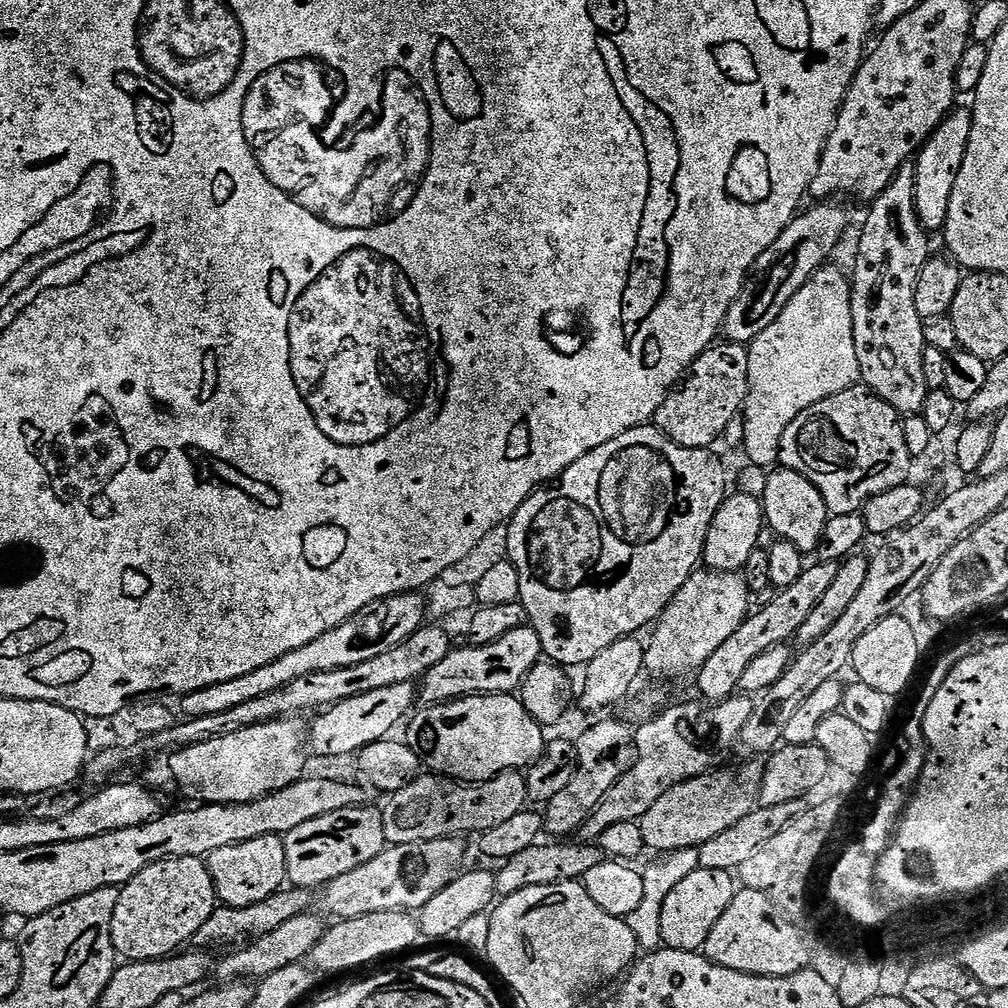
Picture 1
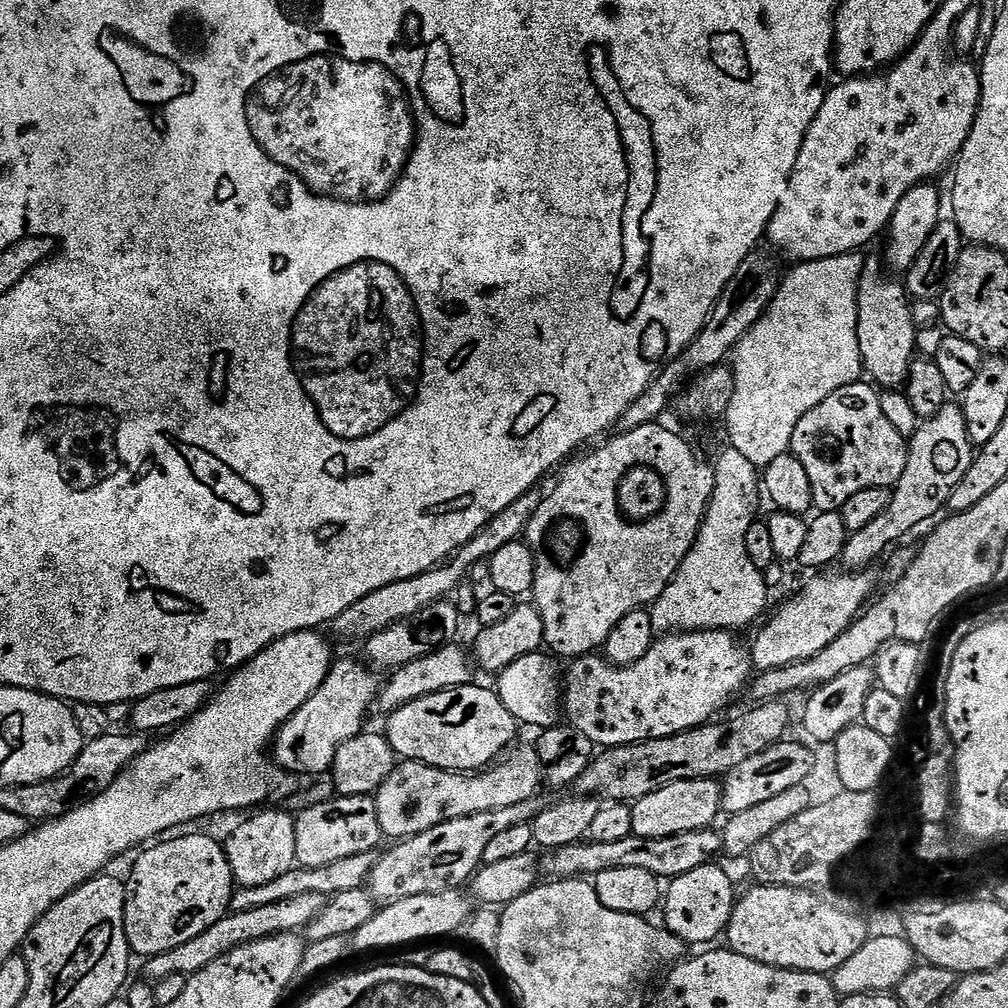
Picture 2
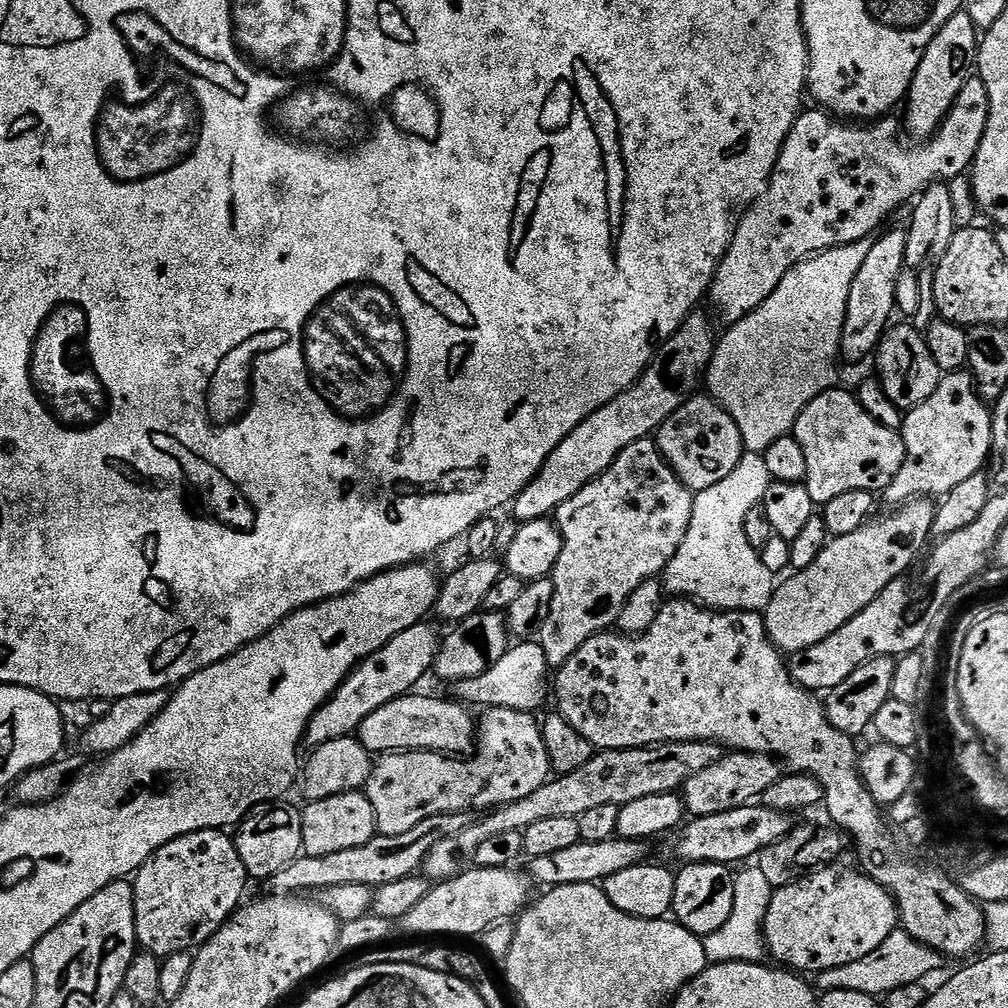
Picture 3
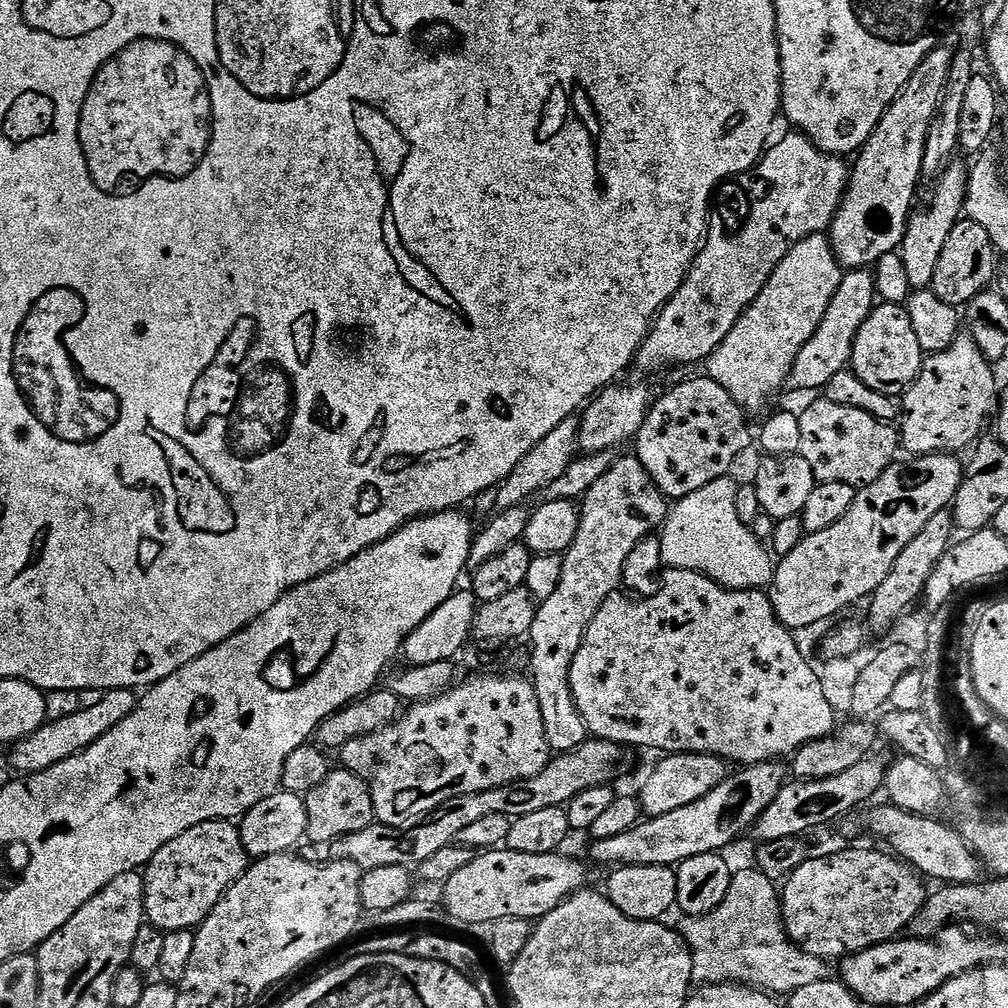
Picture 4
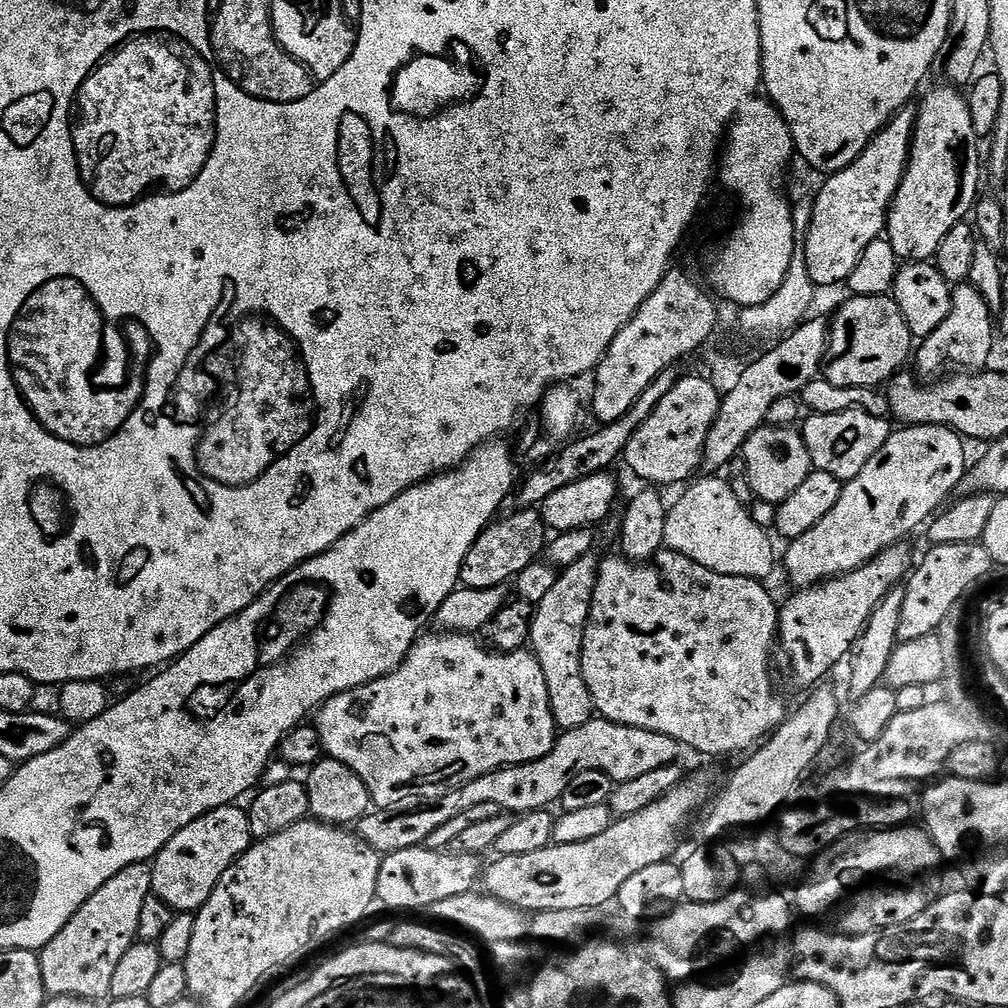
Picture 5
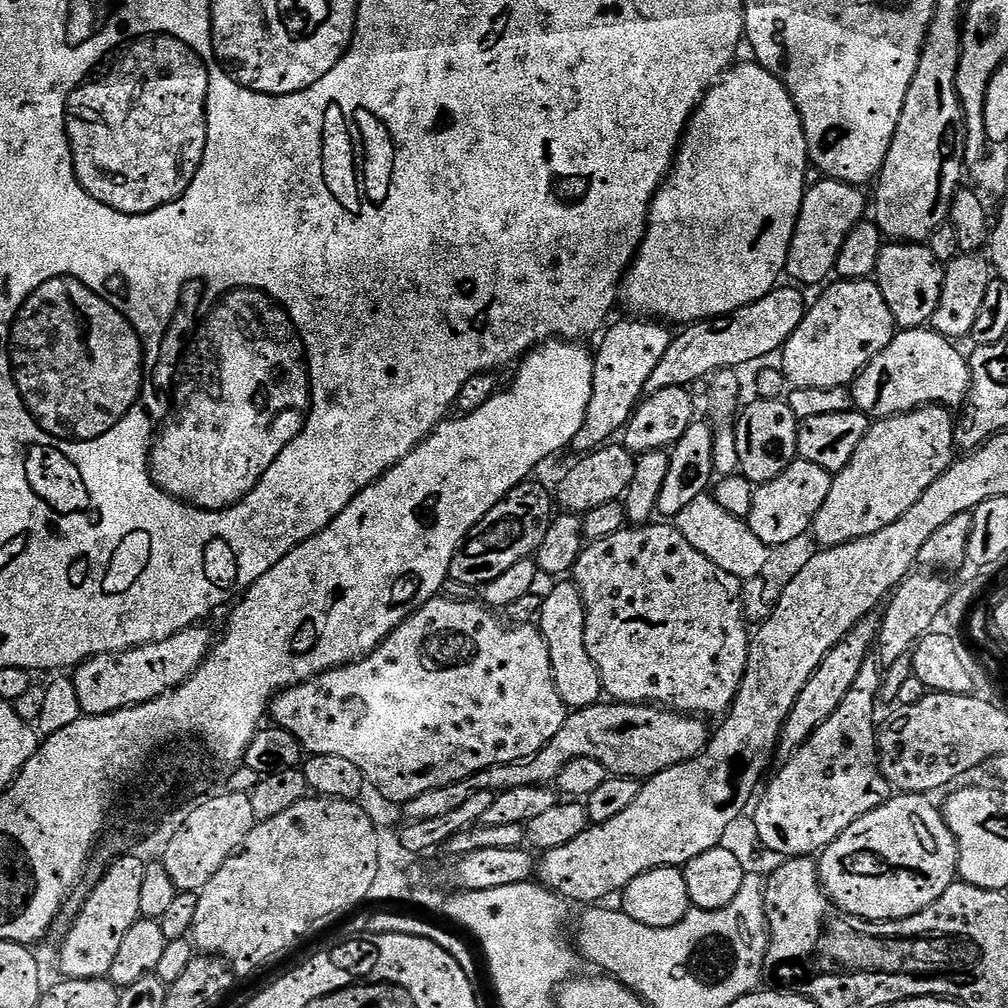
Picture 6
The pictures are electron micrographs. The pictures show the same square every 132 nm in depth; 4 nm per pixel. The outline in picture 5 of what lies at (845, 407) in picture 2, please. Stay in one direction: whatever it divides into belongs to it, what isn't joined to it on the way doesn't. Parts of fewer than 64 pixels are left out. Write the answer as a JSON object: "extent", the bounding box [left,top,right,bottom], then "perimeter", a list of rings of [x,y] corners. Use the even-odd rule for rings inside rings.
{"extent":[802,410,894,482],"perimeter":[[[846,410],[842,414],[826,414],[825,416],[809,415],[803,421],[802,435],[806,442],[806,450],[812,459],[815,471],[834,474],[842,482],[852,480],[862,474],[862,466],[882,450],[882,446],[892,435],[894,428],[883,416],[866,414],[862,410]]]}

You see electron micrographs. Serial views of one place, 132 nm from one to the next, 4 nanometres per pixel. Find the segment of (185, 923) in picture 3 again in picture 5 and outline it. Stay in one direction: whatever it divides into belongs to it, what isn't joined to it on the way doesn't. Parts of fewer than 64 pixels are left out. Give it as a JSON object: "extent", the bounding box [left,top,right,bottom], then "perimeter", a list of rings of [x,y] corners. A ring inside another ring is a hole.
{"extent":[151,804,254,914],"perimeter":[[[227,804],[218,810],[210,810],[202,814],[202,818],[190,822],[190,826],[178,830],[178,834],[174,834],[174,838],[170,838],[170,842],[166,842],[164,849],[157,854],[155,860],[151,861],[152,891],[158,898],[162,898],[162,902],[166,902],[166,906],[172,908],[173,913],[191,912],[195,914],[200,911],[206,898],[214,894],[214,886],[218,886],[218,878],[222,878],[222,874],[226,874],[230,865],[247,848],[252,847],[253,843],[254,837],[250,830],[248,813],[243,807],[240,809],[240,806],[236,804]]]}

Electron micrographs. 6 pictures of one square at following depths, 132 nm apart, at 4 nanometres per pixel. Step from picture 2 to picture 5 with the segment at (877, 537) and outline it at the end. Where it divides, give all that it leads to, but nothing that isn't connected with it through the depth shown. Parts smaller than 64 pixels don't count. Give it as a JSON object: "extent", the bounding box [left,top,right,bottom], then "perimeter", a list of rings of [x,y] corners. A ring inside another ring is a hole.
{"extent":[914,284,994,378],"perimeter":[[[957,284],[952,289],[950,314],[946,314],[946,322],[934,330],[925,340],[919,341],[914,352],[915,371],[921,377],[932,378],[943,373],[947,364],[957,364],[960,370],[984,370],[994,341],[994,312],[989,308],[986,298],[978,294],[971,284]]]}

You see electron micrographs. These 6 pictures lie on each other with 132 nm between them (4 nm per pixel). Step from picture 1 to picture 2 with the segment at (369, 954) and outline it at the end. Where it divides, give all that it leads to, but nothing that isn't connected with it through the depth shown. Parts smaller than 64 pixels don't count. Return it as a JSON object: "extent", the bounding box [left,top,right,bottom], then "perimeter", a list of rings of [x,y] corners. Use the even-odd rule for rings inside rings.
{"extent":[350,890,470,952],"perimeter":[[[449,890],[438,894],[418,894],[414,898],[402,898],[385,903],[376,911],[374,918],[366,922],[366,926],[362,926],[350,937],[351,947],[355,951],[357,948],[360,952],[376,952],[379,948],[400,948],[403,944],[416,944],[419,940],[432,940],[435,936],[448,936],[451,932],[459,933],[470,915],[469,897],[464,897],[462,893],[460,890]]]}

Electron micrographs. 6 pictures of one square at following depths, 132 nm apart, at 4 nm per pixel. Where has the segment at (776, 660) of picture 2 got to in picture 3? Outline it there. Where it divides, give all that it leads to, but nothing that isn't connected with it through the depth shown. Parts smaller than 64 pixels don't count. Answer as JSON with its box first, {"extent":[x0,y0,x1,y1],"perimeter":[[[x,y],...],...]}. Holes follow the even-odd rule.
{"extent":[762,498,936,654],"perimeter":[[[917,498],[909,500],[907,504],[899,505],[895,510],[888,511],[892,512],[869,519],[868,523],[854,530],[854,534],[831,537],[818,554],[818,558],[810,562],[810,566],[793,571],[791,573],[793,576],[781,588],[779,585],[773,591],[772,600],[762,615],[768,637],[781,653],[791,654],[798,650],[806,650],[806,646],[814,646],[814,642],[822,642],[822,638],[830,638],[834,630],[842,630],[842,626],[846,626],[846,622],[850,622],[850,618],[857,616],[863,608],[870,606],[870,602],[874,602],[874,598],[878,598],[878,594],[882,594],[882,590],[886,590],[890,582],[901,579],[905,575],[904,571],[916,559],[917,561],[921,559],[932,536],[936,504],[928,498]]]}

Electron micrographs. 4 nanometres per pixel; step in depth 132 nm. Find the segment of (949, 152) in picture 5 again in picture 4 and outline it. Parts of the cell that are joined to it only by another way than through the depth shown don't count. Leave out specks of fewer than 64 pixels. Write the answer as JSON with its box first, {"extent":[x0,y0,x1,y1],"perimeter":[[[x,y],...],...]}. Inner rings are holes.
{"extent":[900,162,968,290],"perimeter":[[[953,162],[948,165],[943,175],[935,181],[934,204],[913,211],[909,216],[906,234],[900,247],[900,253],[906,267],[906,274],[914,290],[926,290],[932,285],[935,267],[938,266],[939,255],[946,244],[950,230],[963,215],[965,192],[968,190],[967,165]]]}

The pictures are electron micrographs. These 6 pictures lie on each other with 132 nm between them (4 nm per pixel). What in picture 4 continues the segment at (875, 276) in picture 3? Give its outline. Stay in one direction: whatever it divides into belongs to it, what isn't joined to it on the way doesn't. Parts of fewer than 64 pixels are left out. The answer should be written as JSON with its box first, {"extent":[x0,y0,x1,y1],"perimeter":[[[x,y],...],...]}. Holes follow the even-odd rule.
{"extent":[787,268,877,392],"perimeter":[[[867,268],[845,271],[844,281],[838,286],[818,330],[810,338],[810,342],[802,346],[792,373],[788,375],[787,387],[805,388],[808,392],[814,391],[815,388],[816,391],[823,390],[826,382],[834,378],[834,374],[845,371],[852,362],[854,338],[858,338],[862,322],[866,322],[877,303],[875,275]]]}

